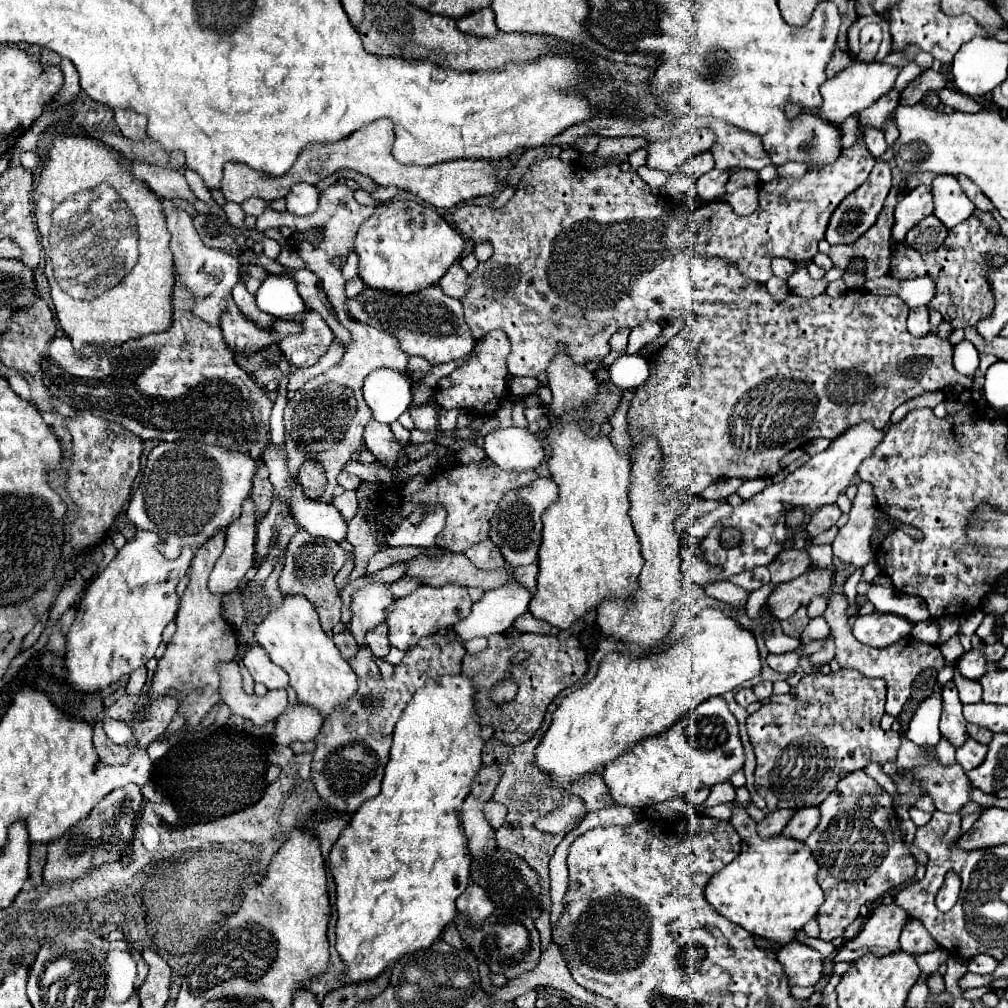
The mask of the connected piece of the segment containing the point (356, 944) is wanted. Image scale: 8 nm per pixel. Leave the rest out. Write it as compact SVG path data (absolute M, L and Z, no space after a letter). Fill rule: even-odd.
M462 674L430 680L416 690L394 728L394 742L380 794L360 806L330 850L328 868L336 882L338 914L336 950L348 966L348 984L376 978L390 962L420 948L428 948L456 916L456 898L470 882L470 856L460 810L482 768L484 748L474 694L476 688L472 680Z

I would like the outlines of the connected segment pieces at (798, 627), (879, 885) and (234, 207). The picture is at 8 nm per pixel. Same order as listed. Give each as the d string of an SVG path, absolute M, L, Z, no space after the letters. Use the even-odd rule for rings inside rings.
M802 605L793 616L782 621L781 626L786 635L800 640L801 633L807 626L809 620L807 616L807 606Z
M842 780L838 782L838 790L834 790L818 806L818 810L820 810L820 824L804 840L804 844L810 848L812 856L816 858L820 866L816 880L826 894L826 902L820 906L818 916L816 916L818 926L820 926L818 938L824 942L830 942L842 936L844 930L856 920L862 904L874 902L876 898L908 884L916 874L916 860L900 838L900 828L896 822L896 812L892 808L892 798L888 796L884 788L878 786L876 794L868 794L868 788L862 788L860 780Z
M226 202L226 204L224 204L224 212L226 212L226 216L228 216L228 222L232 222L236 228L242 228L242 230L247 229L246 226L244 226L246 214L244 214L242 208L238 208L238 204Z

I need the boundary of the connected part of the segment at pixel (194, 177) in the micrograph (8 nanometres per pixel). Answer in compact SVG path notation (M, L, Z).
M187 169L184 172L187 183L191 190L194 192L195 196L204 201L209 206L214 205L216 202L211 197L211 192L206 187L203 179L199 177L200 175L193 170Z

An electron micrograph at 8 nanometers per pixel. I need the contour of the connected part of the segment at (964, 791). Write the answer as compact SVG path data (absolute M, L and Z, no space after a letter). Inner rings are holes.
M932 756L928 766L916 770L916 780L920 780L920 788L928 792L940 812L960 814L960 810L970 802L972 784L964 770L960 770L960 764L944 766L936 756Z

